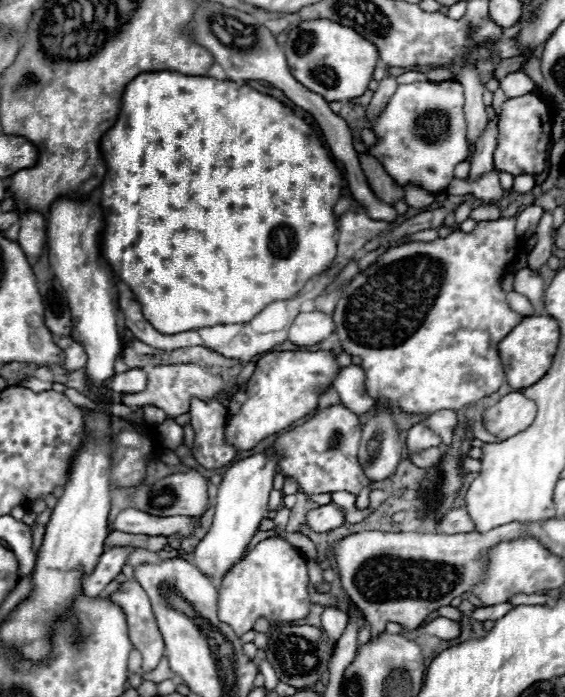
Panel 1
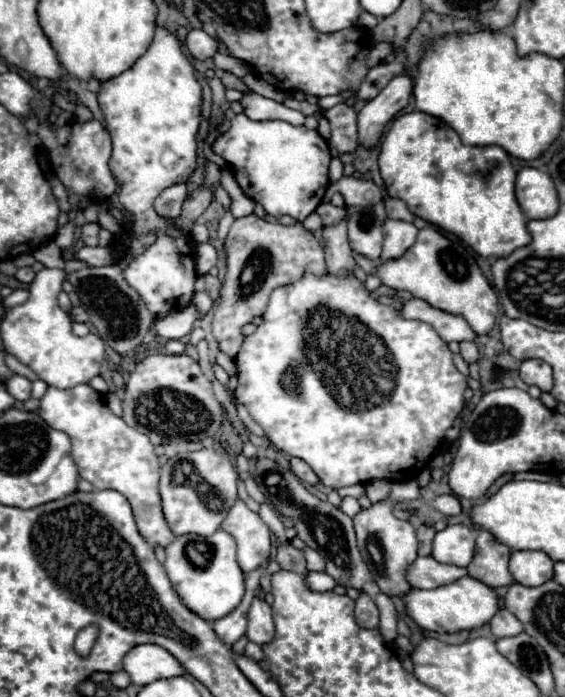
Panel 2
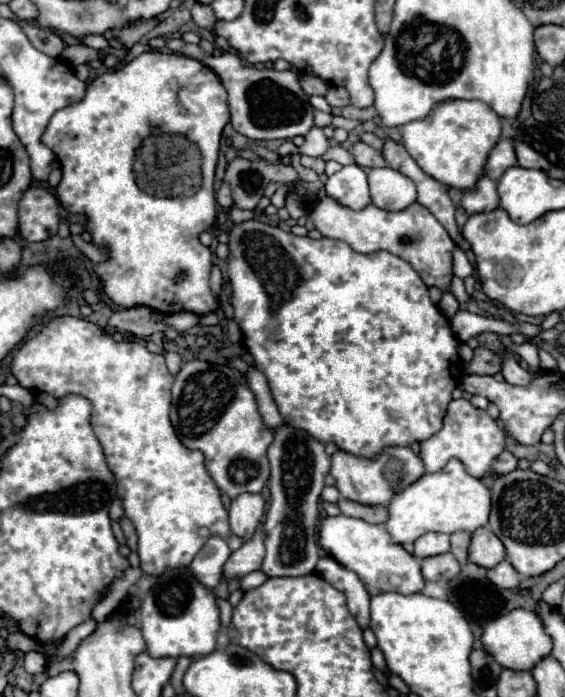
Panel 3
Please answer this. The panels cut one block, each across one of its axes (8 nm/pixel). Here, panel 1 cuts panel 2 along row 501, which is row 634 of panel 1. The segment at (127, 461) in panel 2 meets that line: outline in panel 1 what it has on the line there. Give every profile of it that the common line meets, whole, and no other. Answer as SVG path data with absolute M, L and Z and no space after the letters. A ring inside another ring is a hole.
M134 580L122 582L120 588L110 594L110 602L120 606L126 616L130 642L142 654L142 672L152 672L164 654L164 642L146 592Z

